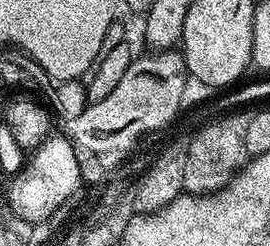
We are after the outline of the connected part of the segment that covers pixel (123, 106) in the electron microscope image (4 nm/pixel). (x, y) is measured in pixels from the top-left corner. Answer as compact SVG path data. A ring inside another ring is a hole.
M155 50L147 55L151 56L132 59L121 82L117 82L117 87L108 96L101 98L101 102L87 104L85 110L74 113L79 124L111 124L111 128L119 132L119 136L115 136L115 148L119 148L119 152L130 153L146 132L165 127L183 108L181 90L185 87L189 73L182 51Z

